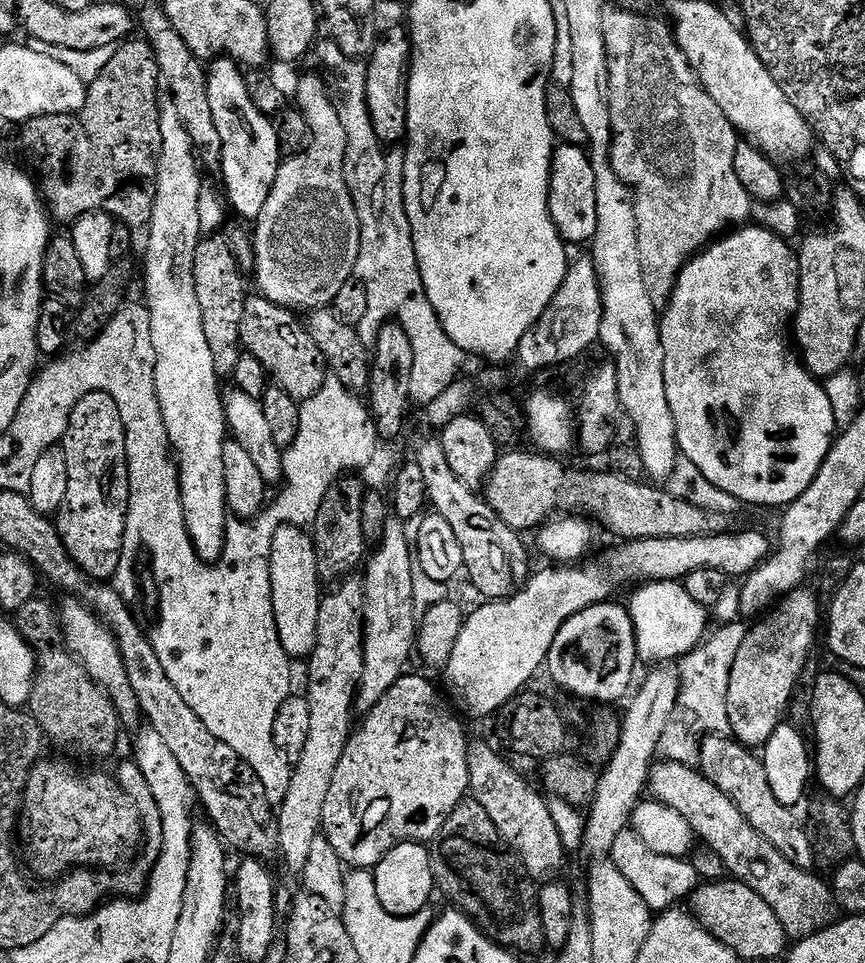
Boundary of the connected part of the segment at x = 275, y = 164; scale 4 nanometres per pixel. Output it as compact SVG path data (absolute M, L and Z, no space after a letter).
M213 60L207 73L210 110L214 114L215 124L218 125L218 135L222 138L222 154L218 169L219 175L224 175L222 188L231 211L245 216L248 222L254 222L258 214L262 214L266 198L270 198L274 178L278 178L278 170L282 163L276 125L262 114L262 110L258 110L258 106L254 106L245 73L235 60Z

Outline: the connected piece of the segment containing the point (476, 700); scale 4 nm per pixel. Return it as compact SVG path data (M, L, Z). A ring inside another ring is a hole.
M729 530L721 536L703 536L702 538L646 538L630 540L619 545L612 552L608 564L588 564L583 566L548 566L533 575L524 586L523 592L517 592L509 600L494 600L481 603L482 606L470 612L464 620L462 633L450 654L450 661L442 670L443 687L457 708L467 719L492 717L508 701L519 696L522 689L532 680L536 671L545 667L548 651L558 634L558 630L574 614L592 604L601 603L612 592L615 584L632 584L637 582L655 582L657 580L674 580L682 582L694 570L722 570L729 578L745 578L758 567L770 553L768 540L760 532L735 532Z

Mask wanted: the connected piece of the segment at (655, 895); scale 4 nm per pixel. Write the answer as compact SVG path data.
M631 830L618 834L610 853L610 859L618 866L618 870L622 870L622 874L628 879L630 886L634 886L634 890L638 890L642 902L646 902L646 906L653 914L663 914L675 909L679 905L676 904L679 900L686 899L696 887L697 891L702 884L701 878L691 862L679 856L654 854L646 846L646 842L642 842L642 838L638 838L638 834Z

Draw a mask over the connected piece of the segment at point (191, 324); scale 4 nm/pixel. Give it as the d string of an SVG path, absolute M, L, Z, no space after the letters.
M171 102L159 105L162 150L156 171L156 200L153 202L152 224L149 226L150 246L144 262L144 296L150 314L150 338L156 355L156 393L166 426L168 442L178 457L180 470L180 497L186 514L186 526L194 550L205 562L215 562L224 553L224 538L230 513L226 498L225 469L222 464L223 446L226 441L224 400L221 377L214 370L214 357L206 342L206 330L202 330L202 309L198 306L198 294L194 290L194 250L202 235L198 222L199 186L202 168L198 163L196 147L192 144L178 110Z

